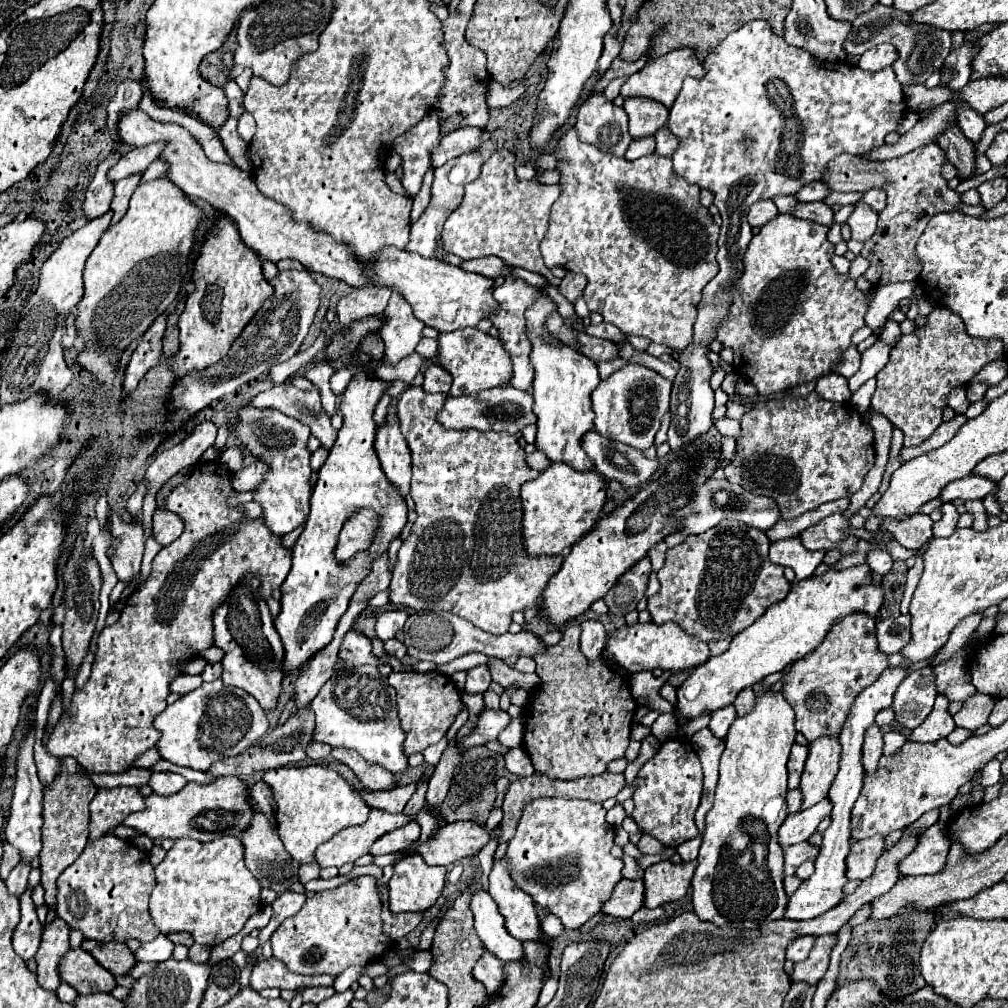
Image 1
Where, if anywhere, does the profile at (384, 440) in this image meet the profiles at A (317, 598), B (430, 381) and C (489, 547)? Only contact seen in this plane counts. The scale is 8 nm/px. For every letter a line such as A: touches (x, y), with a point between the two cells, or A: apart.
A: touches (382, 467)
B: apart
C: touches (406, 442)

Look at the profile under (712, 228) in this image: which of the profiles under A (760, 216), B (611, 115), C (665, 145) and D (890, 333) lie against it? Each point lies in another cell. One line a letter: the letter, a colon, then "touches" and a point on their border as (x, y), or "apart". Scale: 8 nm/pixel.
A: apart
B: touches (594, 145)
C: touches (662, 155)
D: apart

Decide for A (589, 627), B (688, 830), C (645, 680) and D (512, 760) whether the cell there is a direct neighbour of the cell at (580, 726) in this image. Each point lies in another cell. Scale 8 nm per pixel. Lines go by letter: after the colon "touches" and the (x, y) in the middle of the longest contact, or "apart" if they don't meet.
A: touches (580, 648)
B: apart
C: touches (629, 688)
D: touches (529, 758)

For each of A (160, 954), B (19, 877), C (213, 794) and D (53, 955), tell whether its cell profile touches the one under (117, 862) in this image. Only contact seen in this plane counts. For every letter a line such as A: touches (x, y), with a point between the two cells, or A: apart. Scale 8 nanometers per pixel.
A: touches (151, 940)
B: apart
C: touches (136, 811)
D: touches (64, 922)

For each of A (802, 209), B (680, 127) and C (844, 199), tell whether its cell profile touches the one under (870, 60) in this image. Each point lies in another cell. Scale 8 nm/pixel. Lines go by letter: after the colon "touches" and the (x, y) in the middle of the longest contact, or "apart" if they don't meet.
A: apart
B: touches (873, 70)
C: apart

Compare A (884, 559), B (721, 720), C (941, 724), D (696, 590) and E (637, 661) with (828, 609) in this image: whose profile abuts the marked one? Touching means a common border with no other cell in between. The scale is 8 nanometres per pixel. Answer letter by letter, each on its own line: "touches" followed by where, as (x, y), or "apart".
A: touches (871, 570)
B: touches (722, 707)
C: apart
D: touches (764, 613)
E: touches (701, 664)

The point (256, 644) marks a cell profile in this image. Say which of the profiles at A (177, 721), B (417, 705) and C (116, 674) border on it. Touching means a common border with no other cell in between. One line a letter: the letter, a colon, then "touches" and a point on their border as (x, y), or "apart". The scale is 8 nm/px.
A: touches (246, 692)
B: apart
C: touches (228, 595)

